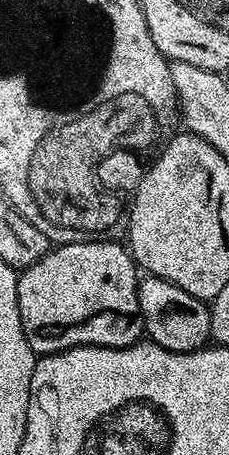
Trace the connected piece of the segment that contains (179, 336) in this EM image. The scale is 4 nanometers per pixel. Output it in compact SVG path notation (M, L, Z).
M145 275L138 286L138 306L144 322L144 332L153 344L175 352L193 352L205 347L212 334L212 313L203 300L186 294L182 286L166 282L166 278Z

